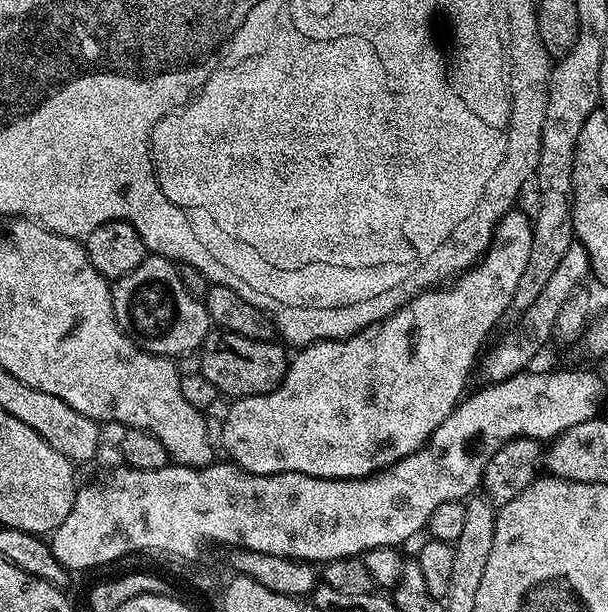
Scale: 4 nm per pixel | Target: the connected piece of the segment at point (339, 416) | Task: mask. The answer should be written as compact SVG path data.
M512 210L497 223L493 232L493 240L484 256L468 271L461 273L448 286L438 286L412 296L405 305L394 310L387 319L379 324L372 324L356 332L345 340L321 340L318 344L306 344L289 362L283 382L273 392L258 396L243 396L232 401L229 413L224 413L223 432L219 436L220 442L225 443L229 451L228 459L236 464L243 472L254 472L260 476L270 476L276 472L298 472L315 478L328 480L363 480L382 472L405 456L415 454L427 441L431 434L453 413L453 409L461 403L466 395L465 383L469 380L469 371L474 371L479 357L482 355L481 343L489 336L489 331L498 323L502 323L507 306L515 298L515 289L519 287L519 277L527 266L527 258L531 258L531 238L533 237L533 222L530 213Z

